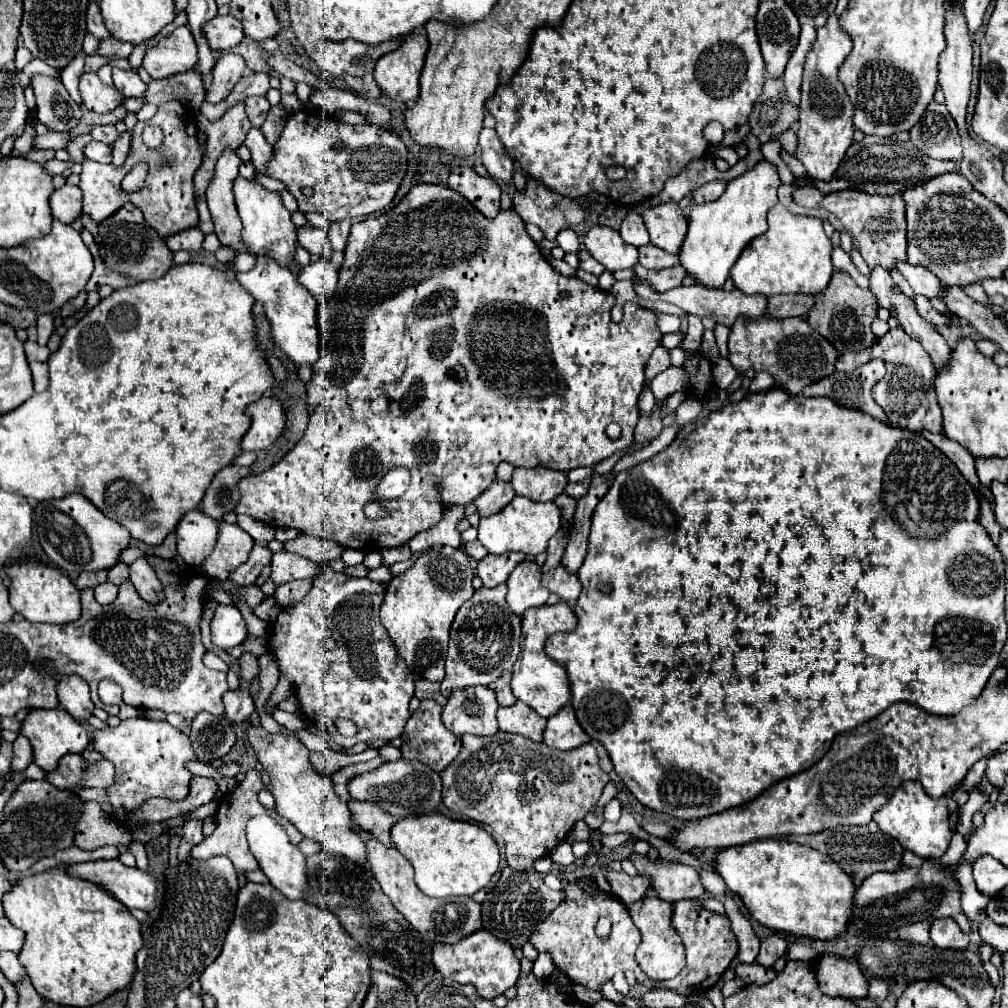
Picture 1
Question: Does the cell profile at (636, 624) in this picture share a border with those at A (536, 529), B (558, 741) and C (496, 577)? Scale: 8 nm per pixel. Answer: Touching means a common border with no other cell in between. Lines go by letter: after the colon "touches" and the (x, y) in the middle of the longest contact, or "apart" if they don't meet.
A: apart
B: touches (579, 723)
C: apart

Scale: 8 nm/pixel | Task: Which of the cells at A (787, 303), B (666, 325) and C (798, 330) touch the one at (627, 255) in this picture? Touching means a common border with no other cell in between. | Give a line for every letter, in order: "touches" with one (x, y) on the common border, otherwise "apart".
A: apart
B: apart
C: apart

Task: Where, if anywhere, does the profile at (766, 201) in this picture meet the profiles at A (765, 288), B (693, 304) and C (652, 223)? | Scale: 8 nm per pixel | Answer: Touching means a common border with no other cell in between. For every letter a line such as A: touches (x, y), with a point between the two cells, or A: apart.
A: touches (753, 239)
B: touches (707, 288)
C: touches (685, 235)

